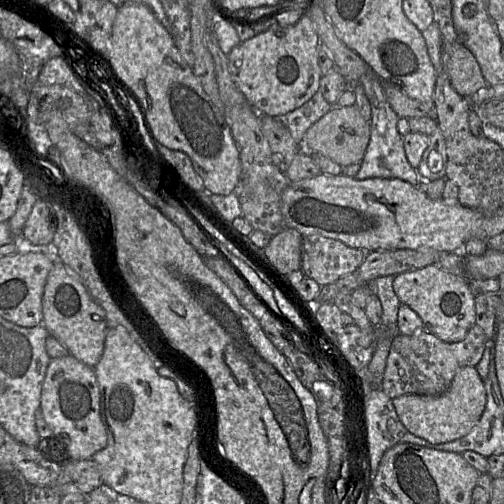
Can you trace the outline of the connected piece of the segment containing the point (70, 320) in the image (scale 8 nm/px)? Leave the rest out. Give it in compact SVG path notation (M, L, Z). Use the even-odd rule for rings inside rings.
M55 258L42 295L43 324L49 335L55 337L71 354L88 367L94 368L104 349L108 330L104 309L90 296L83 283L63 262Z

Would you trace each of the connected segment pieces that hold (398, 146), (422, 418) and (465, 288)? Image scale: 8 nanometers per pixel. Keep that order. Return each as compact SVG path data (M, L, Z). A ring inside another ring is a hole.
M372 69L364 73L359 83L363 86L365 96L371 108L370 139L361 166L354 178L398 178L417 186L421 178L407 160L403 147L403 136L397 130L399 116L393 111L383 92L383 81L376 76Z
M476 366L461 367L449 388L440 395L409 393L392 399L397 415L412 434L432 444L451 442L467 435L484 412L487 393Z
M438 264L403 271L394 276L393 289L401 303L409 306L421 318L424 329L445 342L458 342L465 338L476 322L475 292L464 277L443 270Z

